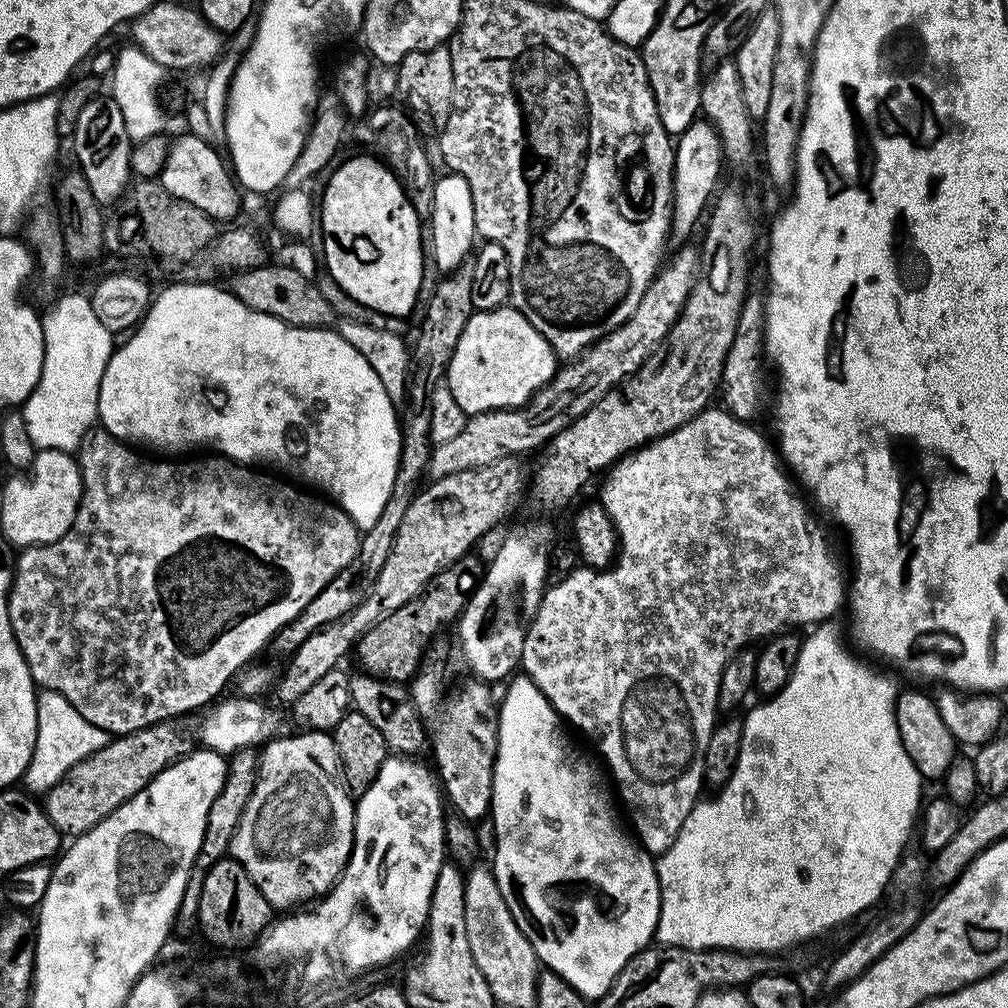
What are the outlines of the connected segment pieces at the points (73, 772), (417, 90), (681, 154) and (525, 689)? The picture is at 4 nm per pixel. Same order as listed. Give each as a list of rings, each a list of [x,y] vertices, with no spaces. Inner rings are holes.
[[[172,722],[146,726],[128,736],[112,736],[104,747],[79,760],[42,800],[42,807],[61,837],[75,838],[86,834],[102,818],[141,792],[163,768],[169,768],[181,756],[193,751],[194,744]]]
[[[447,46],[430,50],[414,50],[414,54],[406,54],[394,72],[396,93],[404,103],[406,111],[412,115],[416,128],[424,136],[439,137],[446,126],[452,109],[454,90],[454,62],[450,62],[450,50]]]
[[[704,118],[693,121],[687,130],[677,137],[676,142],[678,144],[676,146],[675,143],[672,154],[674,172],[672,174],[670,232],[673,237],[677,236],[680,242],[684,242],[689,239],[687,236],[691,234],[692,227],[699,220],[701,223],[702,217],[713,199],[720,170],[722,166],[724,167],[724,157],[720,133],[710,121]]]
[[[527,674],[518,675],[513,675],[507,681],[508,689],[504,692],[504,701],[499,701],[496,717],[496,760],[492,764],[490,809],[490,821],[492,820],[492,828],[496,831],[496,853],[492,856],[492,862],[490,861],[490,869],[496,877],[498,890],[501,891],[506,906],[514,916],[514,922],[529,940],[539,963],[547,971],[557,972],[585,1001],[595,1002],[608,993],[626,962],[630,962],[630,958],[634,958],[653,943],[660,913],[660,879],[656,873],[656,860],[653,853],[640,847],[635,835],[630,834],[627,827],[624,829],[616,821],[616,812],[612,809],[613,793],[607,792],[607,788],[610,788],[609,781],[606,776],[604,781],[603,774],[568,741],[568,736],[564,733],[565,725],[561,716],[553,710],[552,703],[541,694],[538,686],[534,686]]]

